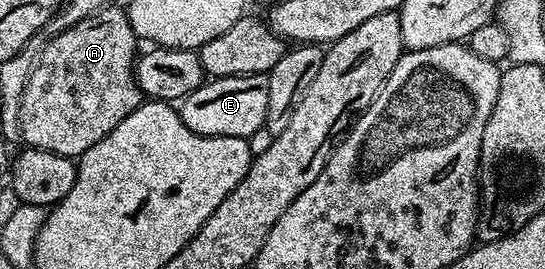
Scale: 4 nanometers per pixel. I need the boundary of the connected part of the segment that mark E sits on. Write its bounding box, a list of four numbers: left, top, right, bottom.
[179,74,268,139]

